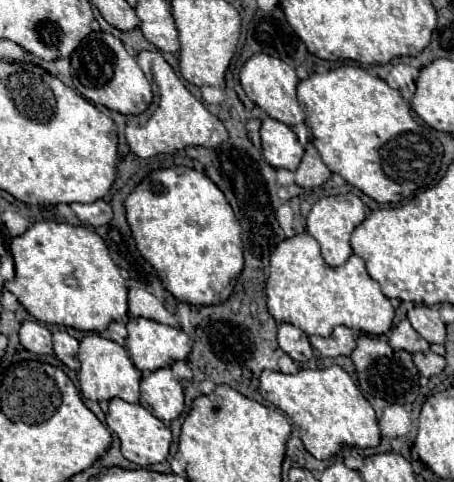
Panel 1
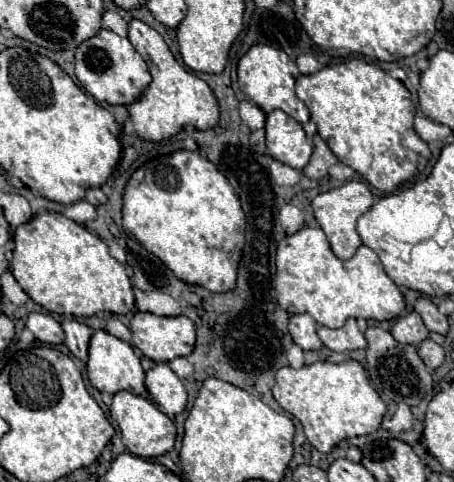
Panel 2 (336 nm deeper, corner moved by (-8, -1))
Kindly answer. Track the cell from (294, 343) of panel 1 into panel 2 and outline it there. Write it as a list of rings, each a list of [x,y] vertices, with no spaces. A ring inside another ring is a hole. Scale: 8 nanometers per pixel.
[[[308,314],[290,316],[290,324],[288,324],[290,336],[298,346],[302,346],[302,350],[320,350],[322,348],[322,342],[316,336],[316,328],[318,328],[318,322]]]

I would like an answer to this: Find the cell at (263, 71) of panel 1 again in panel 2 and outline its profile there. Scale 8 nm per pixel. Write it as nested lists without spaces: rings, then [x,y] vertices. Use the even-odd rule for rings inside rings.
[[[266,44],[252,46],[238,60],[238,84],[240,84],[240,90],[252,102],[256,102],[264,112],[272,112],[272,110],[280,108],[280,110],[288,112],[288,116],[292,116],[300,124],[306,124],[310,120],[308,108],[302,100],[298,100],[298,96],[294,92],[294,82],[298,76],[300,76],[300,70],[296,66],[296,62],[284,50],[278,50],[278,48],[272,48]]]

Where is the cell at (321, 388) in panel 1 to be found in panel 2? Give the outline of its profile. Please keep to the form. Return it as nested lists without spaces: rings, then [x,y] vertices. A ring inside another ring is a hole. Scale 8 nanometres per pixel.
[[[358,360],[340,364],[314,362],[298,370],[290,366],[280,368],[272,394],[288,414],[302,422],[308,442],[320,452],[330,452],[344,438],[376,432],[386,414],[386,404],[370,386],[368,374]]]

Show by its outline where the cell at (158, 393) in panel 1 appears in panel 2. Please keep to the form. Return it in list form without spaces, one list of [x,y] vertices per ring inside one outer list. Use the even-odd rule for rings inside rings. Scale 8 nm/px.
[[[166,362],[154,364],[146,372],[146,392],[156,408],[168,416],[176,416],[186,408],[186,388]]]

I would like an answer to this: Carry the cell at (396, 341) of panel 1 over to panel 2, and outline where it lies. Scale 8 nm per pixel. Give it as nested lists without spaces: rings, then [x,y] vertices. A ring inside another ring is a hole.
[[[416,312],[398,316],[392,324],[390,334],[402,342],[402,344],[420,344],[420,340],[428,338],[428,328],[424,328],[424,322],[420,320],[420,316],[416,316]]]

